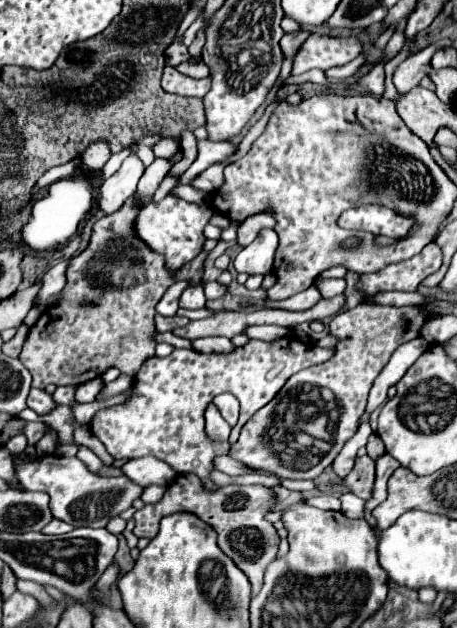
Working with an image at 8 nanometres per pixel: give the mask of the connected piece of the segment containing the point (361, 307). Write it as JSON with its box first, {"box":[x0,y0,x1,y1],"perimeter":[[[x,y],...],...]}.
{"box":[229,303,435,479],"perimeter":[[[359,303],[355,309],[333,317],[329,329],[341,341],[337,355],[323,365],[309,367],[289,377],[285,387],[261,407],[241,429],[229,457],[253,471],[267,471],[281,479],[315,479],[333,463],[341,447],[355,435],[367,405],[367,395],[393,351],[415,339],[427,317],[435,315],[425,307],[385,307]]]}

